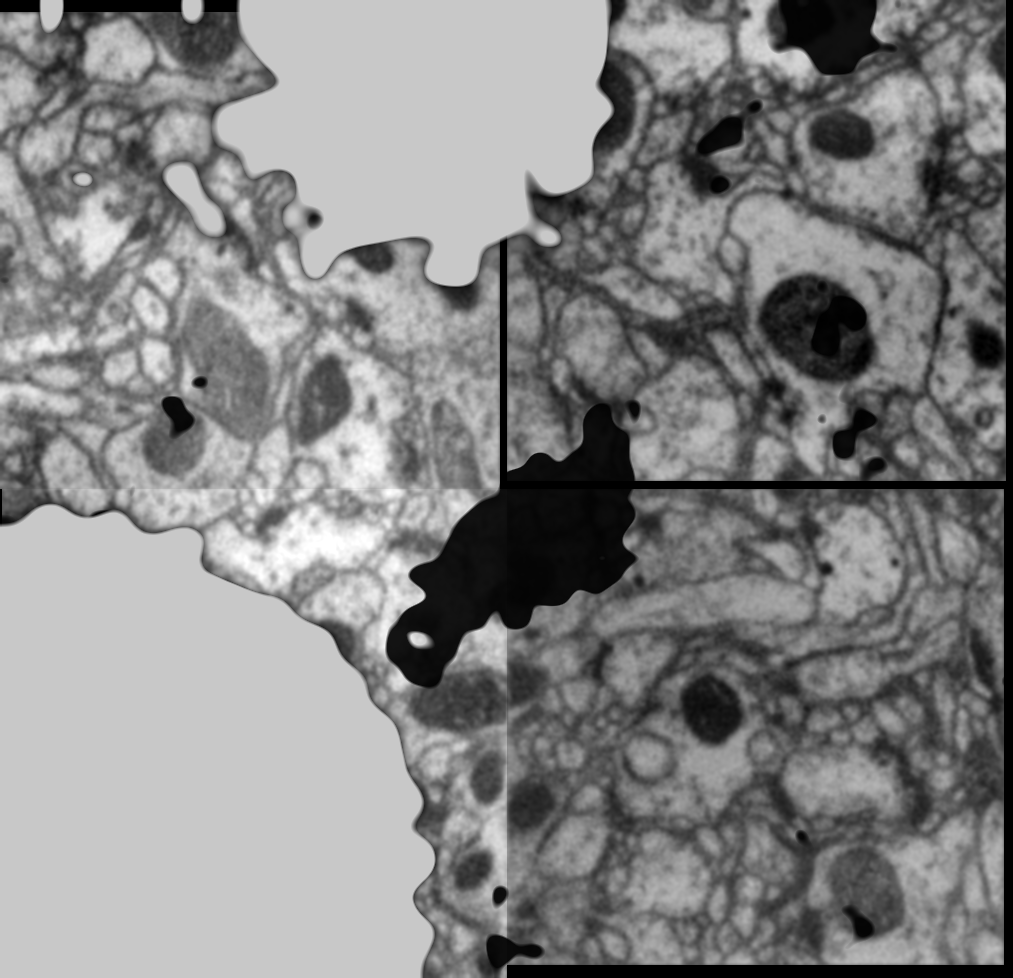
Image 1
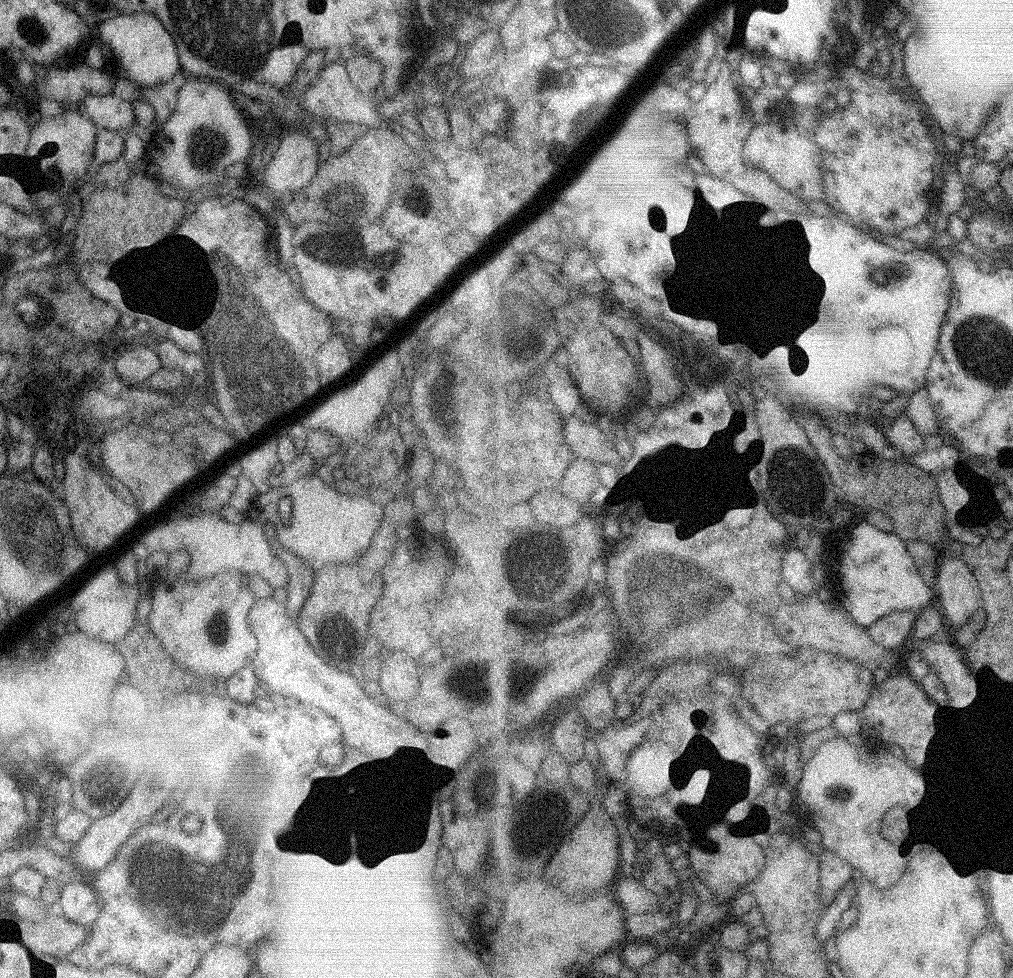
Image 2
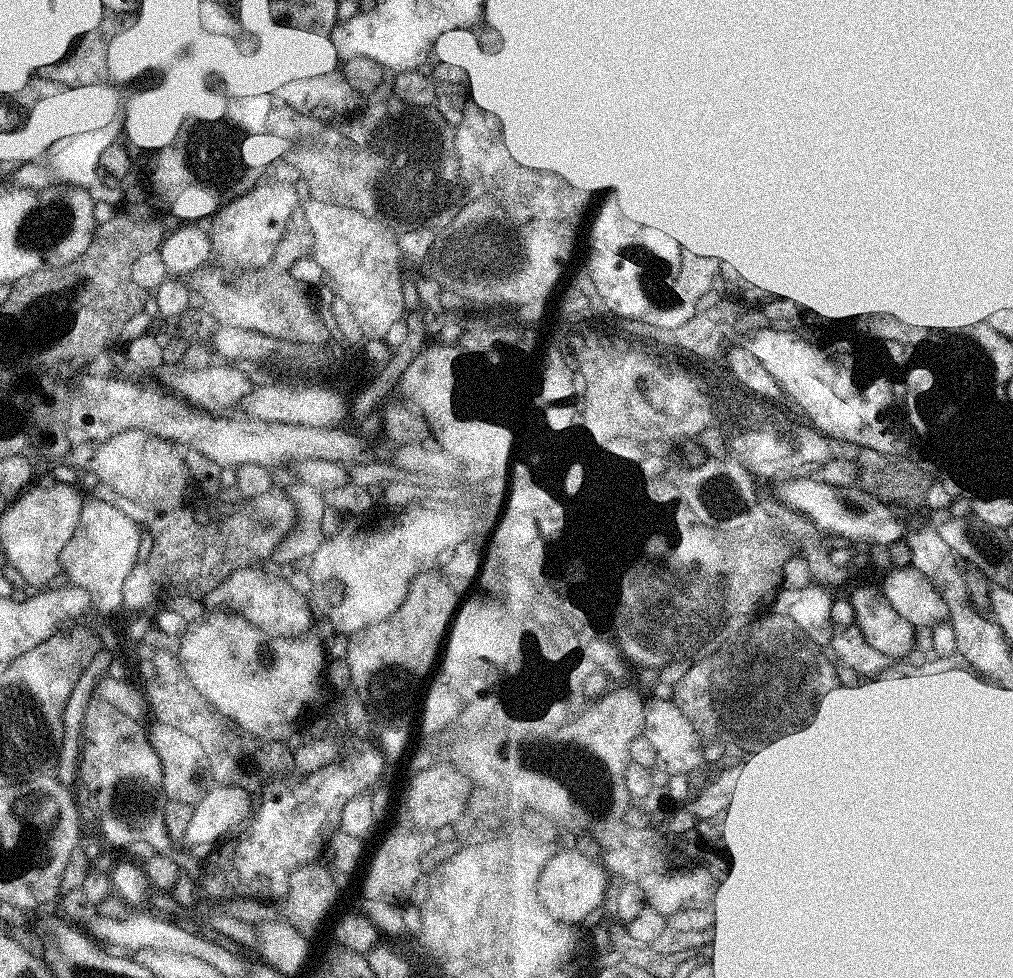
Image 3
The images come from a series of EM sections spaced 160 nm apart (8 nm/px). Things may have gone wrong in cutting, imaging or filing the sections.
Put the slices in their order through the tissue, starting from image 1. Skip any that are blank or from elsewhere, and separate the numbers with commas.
1, 2, 3

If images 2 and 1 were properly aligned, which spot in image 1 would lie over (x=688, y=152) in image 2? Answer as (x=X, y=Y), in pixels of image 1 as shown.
(x=699, y=163)

